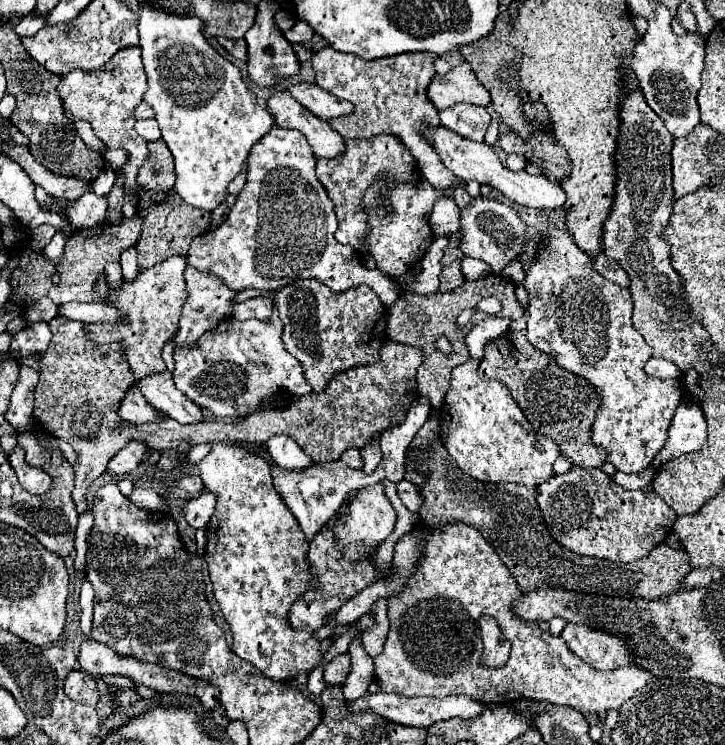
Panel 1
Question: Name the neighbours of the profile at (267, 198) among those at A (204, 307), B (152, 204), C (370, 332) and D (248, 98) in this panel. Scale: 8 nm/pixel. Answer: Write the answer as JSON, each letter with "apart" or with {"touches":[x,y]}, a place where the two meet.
{"A":{"touches":[212,275]},"B":{"touches":[194,238]},"C":{"touches":[335,290]},"D":{"touches":[257,141]}}

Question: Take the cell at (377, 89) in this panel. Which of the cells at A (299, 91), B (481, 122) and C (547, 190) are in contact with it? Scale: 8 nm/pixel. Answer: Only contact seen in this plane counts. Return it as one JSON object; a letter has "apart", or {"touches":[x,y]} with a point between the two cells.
{"A":{"touches":[338,97]},"B":{"touches":[438,117]},"C":{"touches":[433,146]}}

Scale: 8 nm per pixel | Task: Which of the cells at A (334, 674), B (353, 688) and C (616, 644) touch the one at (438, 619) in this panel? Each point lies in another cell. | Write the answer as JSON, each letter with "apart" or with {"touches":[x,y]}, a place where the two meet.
{"A":"apart","B":{"touches":[373,669]},"C":{"touches":[587,662]}}

